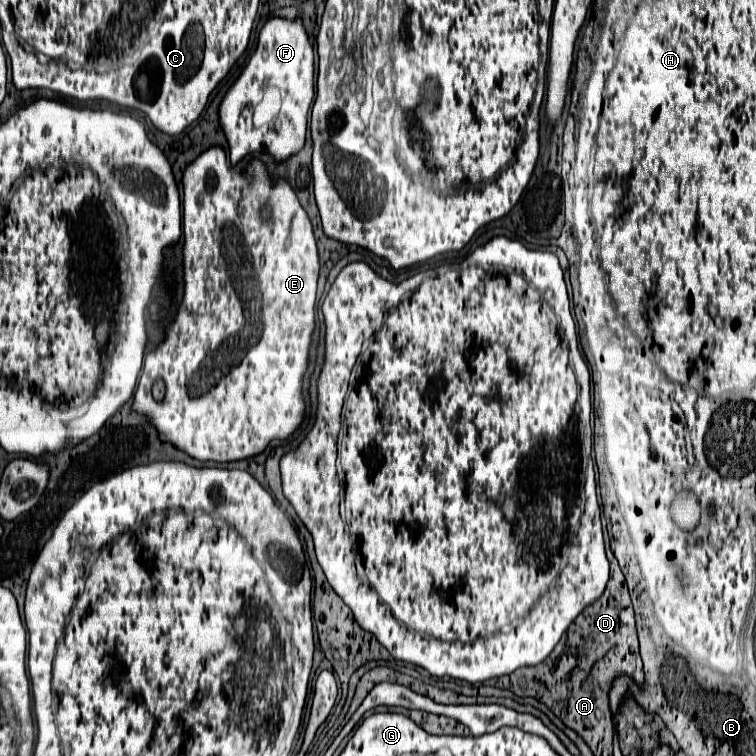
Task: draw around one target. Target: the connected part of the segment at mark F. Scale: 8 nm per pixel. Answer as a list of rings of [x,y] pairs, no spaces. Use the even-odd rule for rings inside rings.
[[[272,18],[264,24],[264,28],[260,30],[258,36],[258,46],[248,62],[248,66],[242,70],[240,78],[230,86],[230,90],[226,92],[222,104],[220,104],[220,124],[224,128],[224,134],[228,138],[228,146],[232,148],[232,164],[238,164],[242,158],[252,156],[256,152],[262,150],[262,144],[266,146],[266,150],[276,158],[276,160],[286,160],[288,156],[296,154],[302,150],[304,140],[306,140],[306,128],[308,128],[308,116],[314,104],[314,50],[312,44],[308,40],[308,34],[304,32],[304,26],[300,20],[284,20],[284,18]],[[266,88],[278,88],[282,94],[282,108],[278,112],[278,116],[274,118],[272,124],[264,126],[264,128],[256,128],[252,122],[252,112],[258,106],[258,102],[262,100],[262,94]]]

